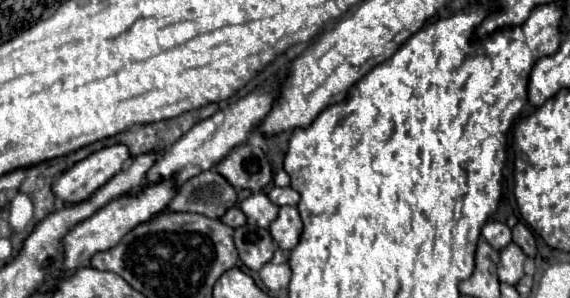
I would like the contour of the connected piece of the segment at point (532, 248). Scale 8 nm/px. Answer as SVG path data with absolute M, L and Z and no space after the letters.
M518 222L518 224L512 228L512 238L514 238L514 242L526 252L526 256L534 258L534 254L536 254L536 242L534 242L534 236L532 236L532 232L528 230L528 226L524 226L522 222Z

